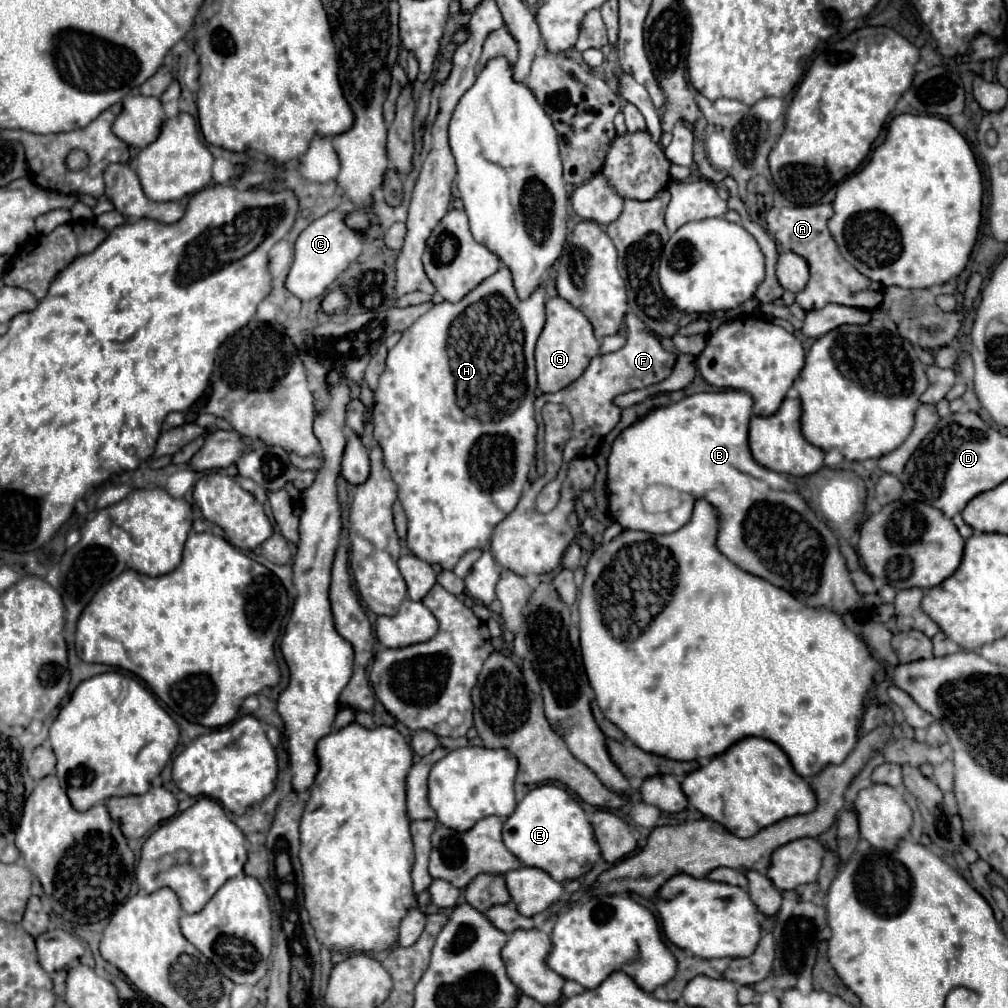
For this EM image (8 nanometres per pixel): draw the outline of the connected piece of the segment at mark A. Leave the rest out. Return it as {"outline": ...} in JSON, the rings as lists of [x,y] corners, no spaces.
{"outline":[[[810,205],[810,207],[772,207],[768,211],[768,229],[782,243],[784,249],[794,251],[796,255],[804,257],[810,267],[810,281],[804,291],[796,295],[796,303],[800,303],[806,311],[822,309],[828,303],[858,307],[858,309],[878,309],[884,297],[884,287],[880,283],[870,281],[868,277],[860,275],[838,251],[836,241],[828,231],[828,219],[834,215],[832,205]]]}

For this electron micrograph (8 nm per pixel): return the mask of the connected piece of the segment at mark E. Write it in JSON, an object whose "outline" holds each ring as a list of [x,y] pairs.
{"outline":[[[556,785],[532,789],[506,819],[502,833],[506,847],[526,867],[542,869],[560,883],[580,879],[600,857],[600,847],[594,839],[594,831],[584,809],[566,793],[566,789]]]}

